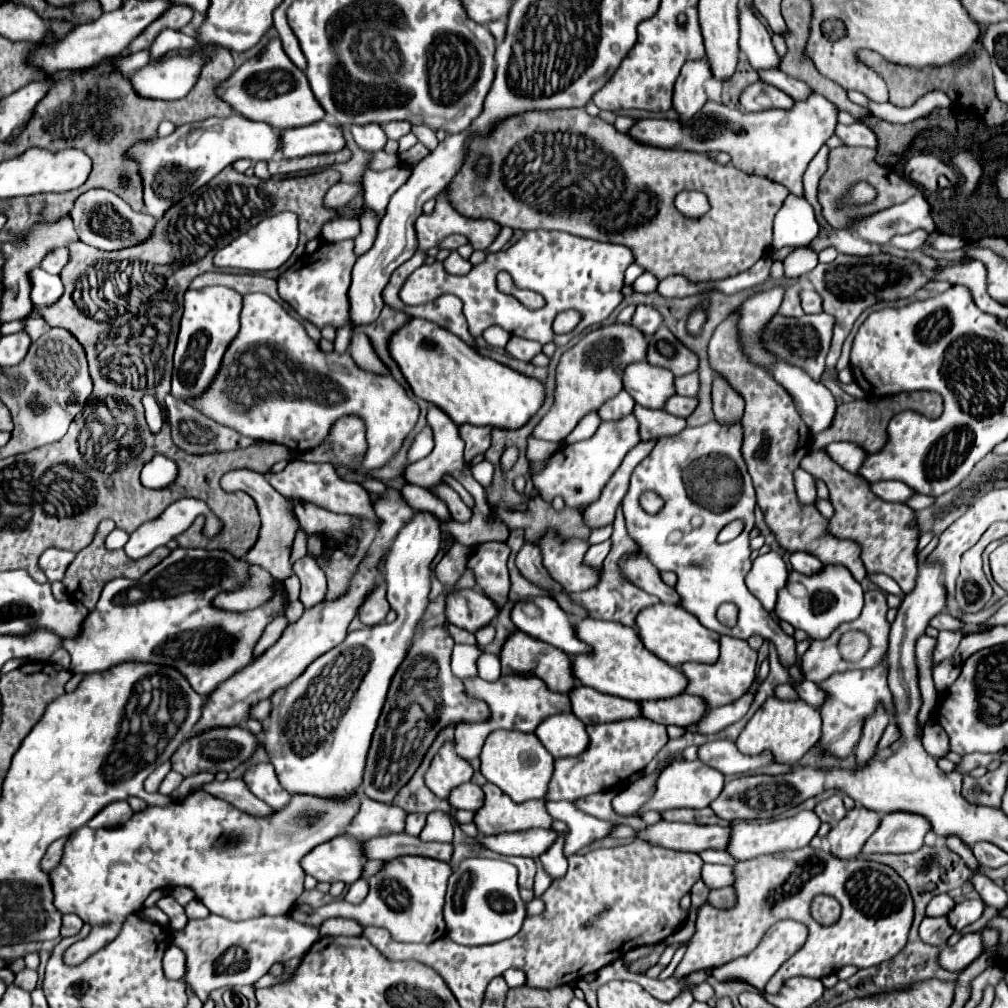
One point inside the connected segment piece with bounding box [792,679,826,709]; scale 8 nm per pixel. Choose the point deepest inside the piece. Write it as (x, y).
(806, 690)

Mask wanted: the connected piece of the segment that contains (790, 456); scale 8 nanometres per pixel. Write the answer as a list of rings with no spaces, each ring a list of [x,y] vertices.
[[[736,317],[724,319],[710,343],[708,343],[708,363],[716,375],[722,375],[734,391],[744,399],[744,417],[742,417],[742,457],[746,461],[748,473],[754,481],[756,505],[764,513],[764,521],[774,533],[778,545],[788,553],[806,551],[818,557],[824,565],[844,565],[856,581],[862,581],[868,573],[860,559],[860,547],[848,539],[836,539],[828,533],[828,521],[818,513],[814,505],[802,507],[796,499],[792,471],[800,465],[800,459],[810,451],[812,435],[804,421],[800,419],[792,397],[780,387],[764,369],[758,369],[748,363],[742,353],[742,345],[736,341]]]

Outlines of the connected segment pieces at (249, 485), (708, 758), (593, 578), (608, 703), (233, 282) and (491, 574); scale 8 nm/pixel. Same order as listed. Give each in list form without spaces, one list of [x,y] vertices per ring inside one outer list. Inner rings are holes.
[[[236,469],[236,471],[228,471],[222,481],[220,481],[224,491],[244,491],[248,493],[254,501],[256,507],[260,511],[260,519],[262,519],[262,527],[260,527],[260,535],[258,541],[254,543],[254,547],[248,551],[246,561],[260,565],[262,569],[266,569],[272,577],[276,577],[278,581],[286,581],[292,575],[292,567],[290,567],[290,543],[294,539],[294,533],[298,529],[298,521],[292,513],[292,505],[286,501],[286,497],[282,497],[278,491],[274,491],[268,483],[268,479],[252,469]]]
[[[712,741],[712,743],[704,743],[700,747],[698,757],[722,771],[724,775],[746,775],[752,773],[764,765],[772,765],[776,763],[772,753],[760,753],[760,755],[742,755],[736,747],[736,743],[732,741]]]
[[[548,529],[536,545],[540,547],[544,567],[570,593],[582,593],[598,585],[602,571],[584,563],[590,543],[578,537],[562,537],[556,529]]]
[[[576,685],[568,693],[568,697],[570,697],[572,713],[584,725],[640,717],[640,705],[636,701],[614,697],[614,695],[604,695],[584,685]]]
[[[204,273],[204,275],[198,275],[190,283],[192,289],[196,289],[196,287],[200,289],[200,287],[208,287],[208,285],[226,285],[226,287],[232,287],[234,291],[238,291],[240,295],[266,293],[274,301],[282,303],[282,299],[276,291],[276,281],[268,279],[264,275],[258,275],[258,273],[240,273],[240,275],[234,275],[234,273]]]
[[[482,543],[474,547],[466,565],[476,577],[476,587],[486,593],[486,597],[490,597],[498,605],[498,609],[502,609],[508,601],[508,555],[510,547],[506,543]]]

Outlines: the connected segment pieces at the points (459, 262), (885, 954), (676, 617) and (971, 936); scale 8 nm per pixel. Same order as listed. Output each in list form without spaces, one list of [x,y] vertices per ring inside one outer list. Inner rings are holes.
[[[450,251],[450,255],[444,259],[444,269],[452,275],[466,275],[472,269],[472,265],[466,259],[462,259],[458,251]]]
[[[794,849],[786,853],[762,855],[732,867],[736,903],[730,909],[716,909],[710,903],[698,907],[696,931],[688,941],[688,949],[676,977],[686,977],[692,971],[716,969],[744,953],[750,953],[768,931],[770,925],[782,919],[796,919],[808,927],[804,947],[794,953],[774,977],[766,983],[766,993],[778,993],[782,983],[790,977],[822,979],[836,973],[844,965],[858,969],[880,965],[892,959],[908,939],[914,917],[914,903],[904,879],[888,865],[866,859],[838,859],[824,849]],[[820,895],[832,895],[842,905],[840,919],[824,927],[810,915],[810,901]]]
[[[656,603],[642,609],[642,613],[638,613],[636,617],[636,631],[644,647],[672,667],[688,661],[714,663],[718,657],[718,633],[700,625],[700,621],[692,613],[686,613],[686,609],[678,605]]]
[[[966,933],[952,947],[942,947],[938,953],[938,965],[948,971],[962,971],[982,953],[980,933]]]

